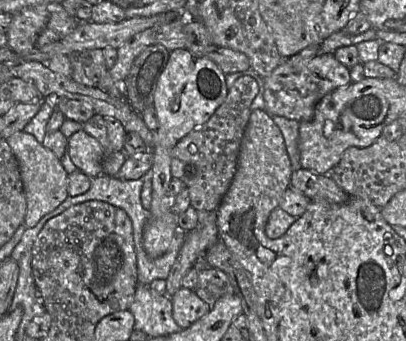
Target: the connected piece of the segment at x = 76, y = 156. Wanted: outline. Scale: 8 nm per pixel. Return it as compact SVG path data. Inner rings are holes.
M83 129L67 138L67 151L74 165L90 179L102 174L105 158L100 143Z

